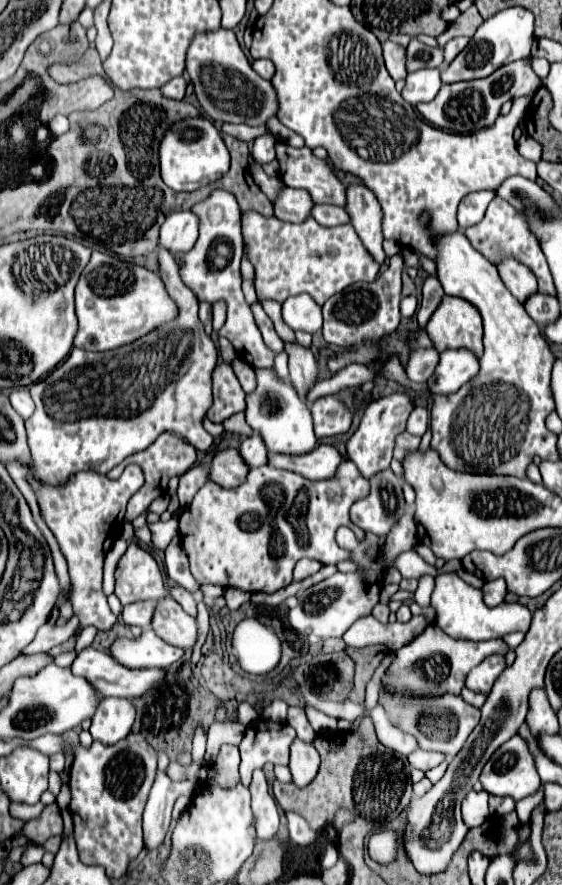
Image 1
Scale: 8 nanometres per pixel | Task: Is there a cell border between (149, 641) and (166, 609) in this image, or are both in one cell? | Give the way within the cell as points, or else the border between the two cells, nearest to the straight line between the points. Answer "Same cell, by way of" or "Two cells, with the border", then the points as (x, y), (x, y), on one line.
Two cells, with the border (151, 628), (158, 634), (158, 637), (162, 637), (164, 641), (167, 641), (168, 643), (171, 643), (176, 647), (181, 647), (185, 650)

